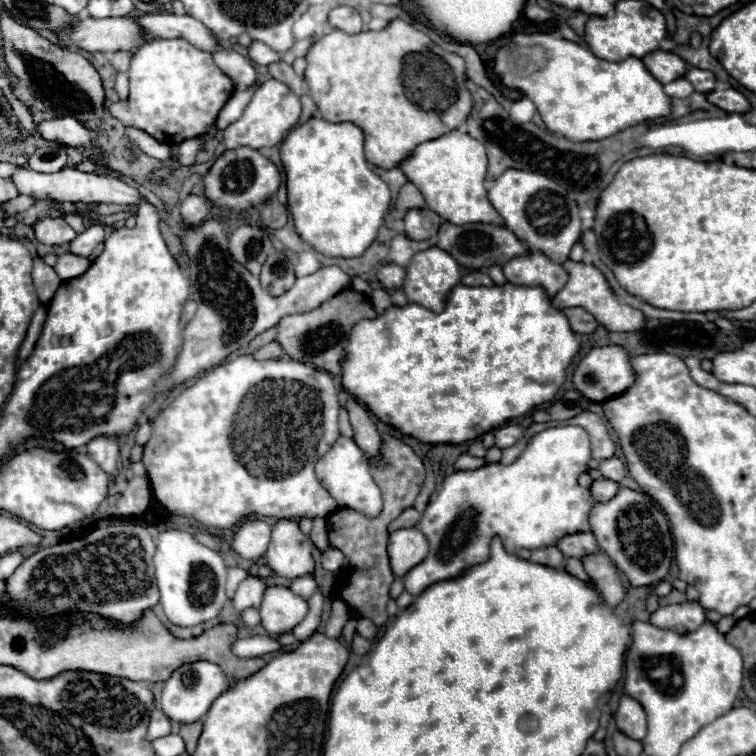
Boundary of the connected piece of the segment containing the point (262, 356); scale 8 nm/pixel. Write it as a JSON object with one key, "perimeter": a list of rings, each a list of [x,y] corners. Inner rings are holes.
{"perimeter":[[[269,342],[269,344],[261,346],[253,356],[259,358],[259,360],[269,360],[269,358],[273,360],[273,358],[283,358],[285,352],[283,352],[283,348],[281,348],[279,342]]]}

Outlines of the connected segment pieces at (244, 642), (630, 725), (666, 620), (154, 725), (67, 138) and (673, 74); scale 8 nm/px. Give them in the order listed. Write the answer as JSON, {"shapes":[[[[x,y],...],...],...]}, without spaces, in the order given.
{"shapes":[[[[249,636],[249,638],[241,638],[233,644],[235,656],[241,656],[241,658],[265,656],[265,654],[277,652],[279,648],[281,648],[281,644],[273,636]]],[[[621,696],[619,700],[619,708],[615,714],[615,722],[617,728],[627,734],[629,738],[635,740],[643,740],[647,734],[647,718],[645,718],[645,710],[643,706],[631,698],[631,696]]],[[[683,602],[683,604],[671,604],[671,606],[661,606],[651,614],[651,624],[657,628],[667,628],[675,630],[679,634],[683,632],[693,632],[705,622],[705,610],[701,608],[699,602]]],[[[153,710],[151,712],[151,722],[149,722],[149,734],[147,734],[147,740],[155,740],[155,738],[161,738],[161,736],[167,736],[171,734],[171,720],[161,712],[161,710]]],[[[71,116],[41,120],[37,124],[37,130],[45,140],[55,140],[59,144],[73,146],[73,148],[83,148],[95,140],[95,132],[87,130],[83,124],[79,124]]],[[[655,50],[655,52],[647,54],[643,58],[643,64],[647,64],[647,70],[661,84],[669,84],[669,82],[685,76],[685,72],[687,72],[687,62],[683,58],[679,58],[677,54],[665,52],[665,50]]]]}

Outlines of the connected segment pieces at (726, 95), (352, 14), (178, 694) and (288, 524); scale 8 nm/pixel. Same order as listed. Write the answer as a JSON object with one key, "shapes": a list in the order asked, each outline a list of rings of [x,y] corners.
{"shapes":[[[[729,88],[729,90],[713,90],[707,94],[707,100],[715,106],[719,106],[721,110],[725,112],[739,112],[739,114],[745,114],[751,110],[751,104],[749,100],[735,88]]],[[[339,6],[339,8],[333,8],[329,12],[329,24],[337,30],[343,30],[347,34],[351,32],[359,32],[363,22],[361,22],[361,16],[355,8],[349,8],[349,6]]],[[[205,662],[183,664],[165,682],[163,694],[161,694],[161,708],[171,720],[179,724],[191,724],[201,720],[207,714],[213,700],[221,696],[227,688],[229,688],[229,680],[219,666],[205,666]]],[[[277,520],[271,532],[271,542],[265,552],[265,562],[269,568],[283,578],[299,578],[315,570],[313,544],[299,530],[295,520]]]]}

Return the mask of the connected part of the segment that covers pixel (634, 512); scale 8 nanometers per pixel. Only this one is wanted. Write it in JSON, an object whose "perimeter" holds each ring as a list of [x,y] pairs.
{"perimeter":[[[621,488],[619,494],[609,502],[595,504],[589,522],[593,534],[597,536],[599,548],[615,562],[615,566],[631,580],[633,586],[651,586],[669,574],[673,560],[669,522],[659,504],[655,504],[655,500],[651,500],[647,494]]]}

